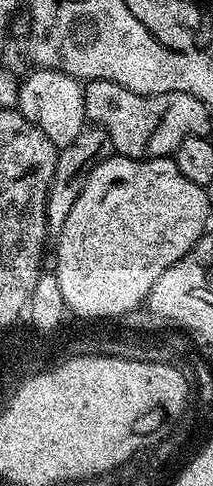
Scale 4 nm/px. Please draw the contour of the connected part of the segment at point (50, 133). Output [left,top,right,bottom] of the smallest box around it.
[18,67,88,149]

